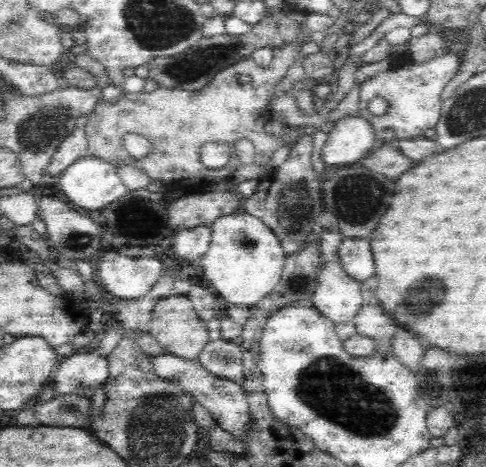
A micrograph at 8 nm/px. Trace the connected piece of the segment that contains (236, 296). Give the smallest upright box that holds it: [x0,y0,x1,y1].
[199,210,287,307]

